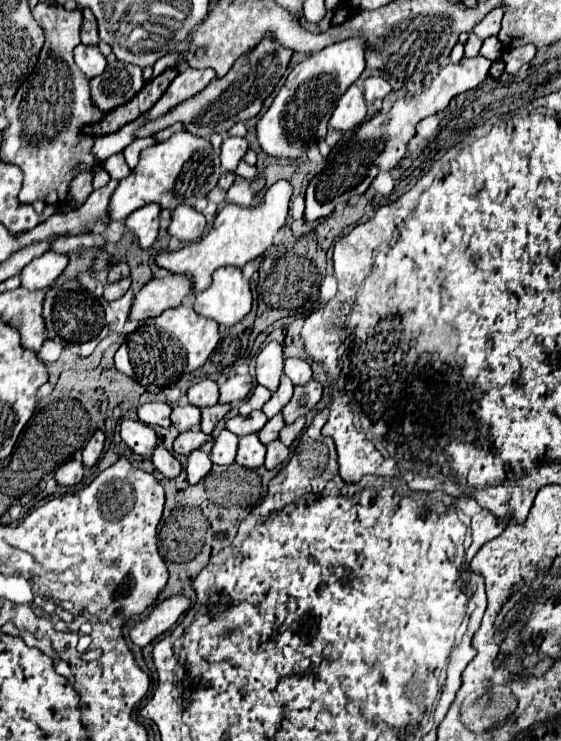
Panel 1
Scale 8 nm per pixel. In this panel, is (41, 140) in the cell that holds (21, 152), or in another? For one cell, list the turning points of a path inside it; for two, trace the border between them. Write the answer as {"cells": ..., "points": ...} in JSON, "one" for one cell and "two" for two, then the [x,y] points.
{"cells":"one","points":[[32,145]]}

